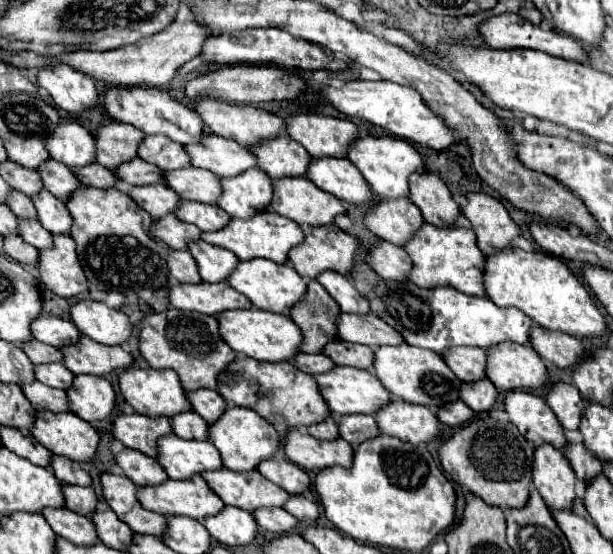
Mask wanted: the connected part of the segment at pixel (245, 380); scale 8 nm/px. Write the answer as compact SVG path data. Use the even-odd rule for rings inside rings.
M236 358L226 374L220 378L218 392L230 406L250 408L272 424L286 424L288 428L312 426L324 422L332 412L320 398L320 388L312 374L304 374L292 362L256 362L254 358Z

